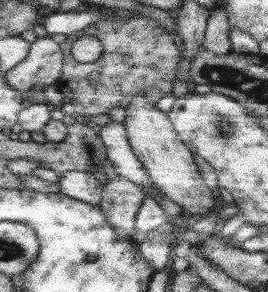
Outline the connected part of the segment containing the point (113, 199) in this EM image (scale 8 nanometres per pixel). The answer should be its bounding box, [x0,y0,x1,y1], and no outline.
[100,176,145,241]

